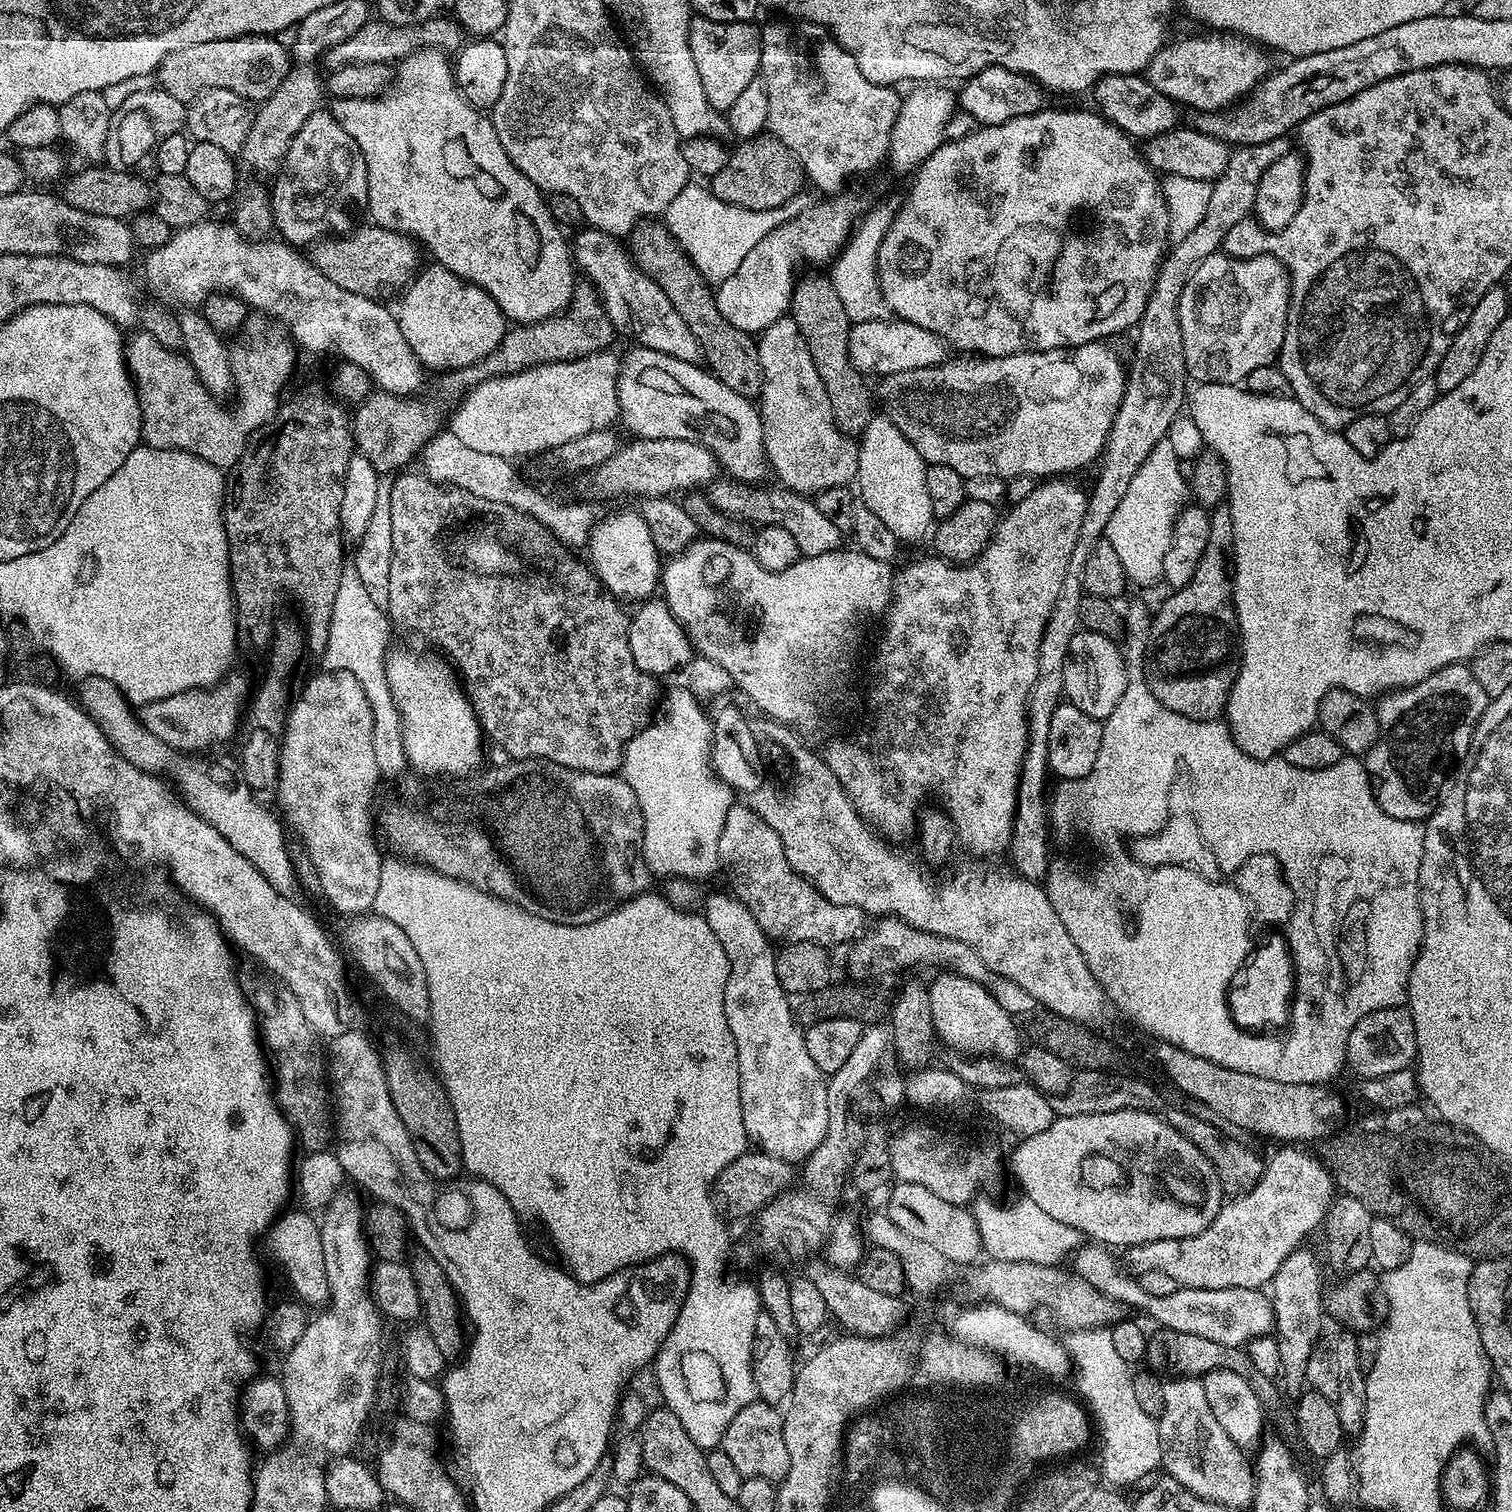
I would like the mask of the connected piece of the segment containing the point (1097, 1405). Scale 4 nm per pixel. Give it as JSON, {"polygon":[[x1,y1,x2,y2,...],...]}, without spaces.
{"polygon":[[1107,1327,1077,1329,1067,1335,1065,1348,1073,1363,1078,1388,1085,1398,1083,1401,1095,1425,1100,1425,1102,1450,1098,1455,1103,1479,1109,1485,1127,1488,1161,1467,1161,1438,1157,1419,1145,1414,1135,1400,1131,1365,1119,1357,1111,1332]]}

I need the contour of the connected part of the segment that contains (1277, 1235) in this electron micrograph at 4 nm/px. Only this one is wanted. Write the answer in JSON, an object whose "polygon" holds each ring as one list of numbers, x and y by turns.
{"polygon":[[1280,1146,1276,1153,1267,1157,1262,1178,1242,1196,1221,1203,1218,1214,1206,1230,1186,1238,1166,1238,1158,1242,1131,1245,1123,1253,1122,1264,1129,1273,1139,1274,1146,1270,1162,1270,1182,1288,1202,1290,1222,1290,1223,1288,1258,1288,1271,1285,1278,1266,1312,1231,1319,1229,1324,1222,1334,1199,1334,1181,1328,1167,1319,1155,1303,1152,1300,1146]]}

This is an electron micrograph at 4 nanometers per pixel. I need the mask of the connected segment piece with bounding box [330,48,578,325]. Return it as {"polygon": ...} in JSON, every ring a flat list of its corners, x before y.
{"polygon":[[422,48,419,52,412,52,404,60,399,61,394,76,395,80,391,87,381,92,379,96,371,96,369,100,333,99,330,105,332,117,342,126,342,130,346,130,346,134,350,134,350,138,356,140,360,153,364,156,368,171,366,212,367,215,372,215,369,216,371,223,395,232,405,233,419,241,425,249,428,247,432,251,431,259,435,263,458,274,463,280,468,280,471,284,476,284,482,290,486,290,486,294,490,294,494,302,498,302,501,312,513,325,533,324,563,312,572,301,572,291,576,289,578,283,569,241,567,239,564,241,565,233,550,214,545,193,536,188,534,182,530,182,530,178,526,178,526,174,522,174,518,166,514,166,514,162,510,162,502,142,498,142,498,134,494,130,491,119,481,109,473,106,456,87,453,61,439,48]]}

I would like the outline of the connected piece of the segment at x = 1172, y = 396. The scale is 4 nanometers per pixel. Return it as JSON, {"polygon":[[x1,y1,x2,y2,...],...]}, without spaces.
{"polygon":[[1287,137,1272,139,1270,142,1258,144,1245,144,1233,149,1229,155,1226,170,1213,181,1209,205,1206,206,1206,213,1201,222,1186,236,1177,241,1171,251,1169,251,1160,263,1160,269,1156,273,1155,284,1152,287,1150,298,1143,308,1143,316,1136,327,1136,346,1131,362,1128,362,1128,371,1125,379,1123,400,1119,406,1119,412,1115,416,1114,426,1111,427,1111,434,1105,444,1105,450,1101,455,1100,467,1102,466,1098,478,1089,491,1087,502,1087,514,1082,518,1081,529,1078,540,1071,552,1080,552,1080,556,1090,556,1094,552,1094,547,1104,537,1104,532,1108,521,1114,514,1115,507,1122,502,1122,497,1126,494,1130,481,1137,473,1142,462,1149,457,1150,450,1165,439,1176,416,1183,411,1187,401,1188,370,1185,366,1185,351,1182,347,1182,330,1180,324,1180,302,1182,291,1185,290,1187,282,1197,272,1197,268,1202,261,1219,251,1223,247,1227,231,1236,226,1238,222,1247,219,1253,211,1255,196,1258,190,1260,178,1264,172,1276,160,1291,153,1292,146]]}

